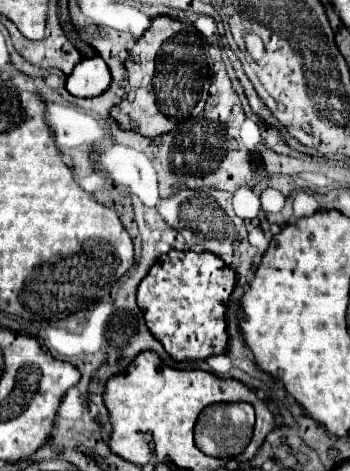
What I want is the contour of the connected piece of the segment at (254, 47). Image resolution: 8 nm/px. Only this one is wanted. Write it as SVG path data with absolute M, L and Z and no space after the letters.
M249 33L249 35L245 37L245 41L247 41L247 51L251 53L251 57L253 57L255 61L259 61L259 59L263 57L263 53L265 53L263 41L261 41L255 33Z

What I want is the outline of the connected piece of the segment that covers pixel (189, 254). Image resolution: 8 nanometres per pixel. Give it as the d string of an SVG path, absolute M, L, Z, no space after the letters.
M169 251L167 255L161 255L147 277L139 285L137 293L137 305L145 313L147 327L155 339L159 339L165 347L165 351L175 361L205 361L213 355L227 353L229 335L227 335L227 323L225 323L225 311L229 295L235 287L235 271L227 267L217 255L213 253L193 253L193 251Z

